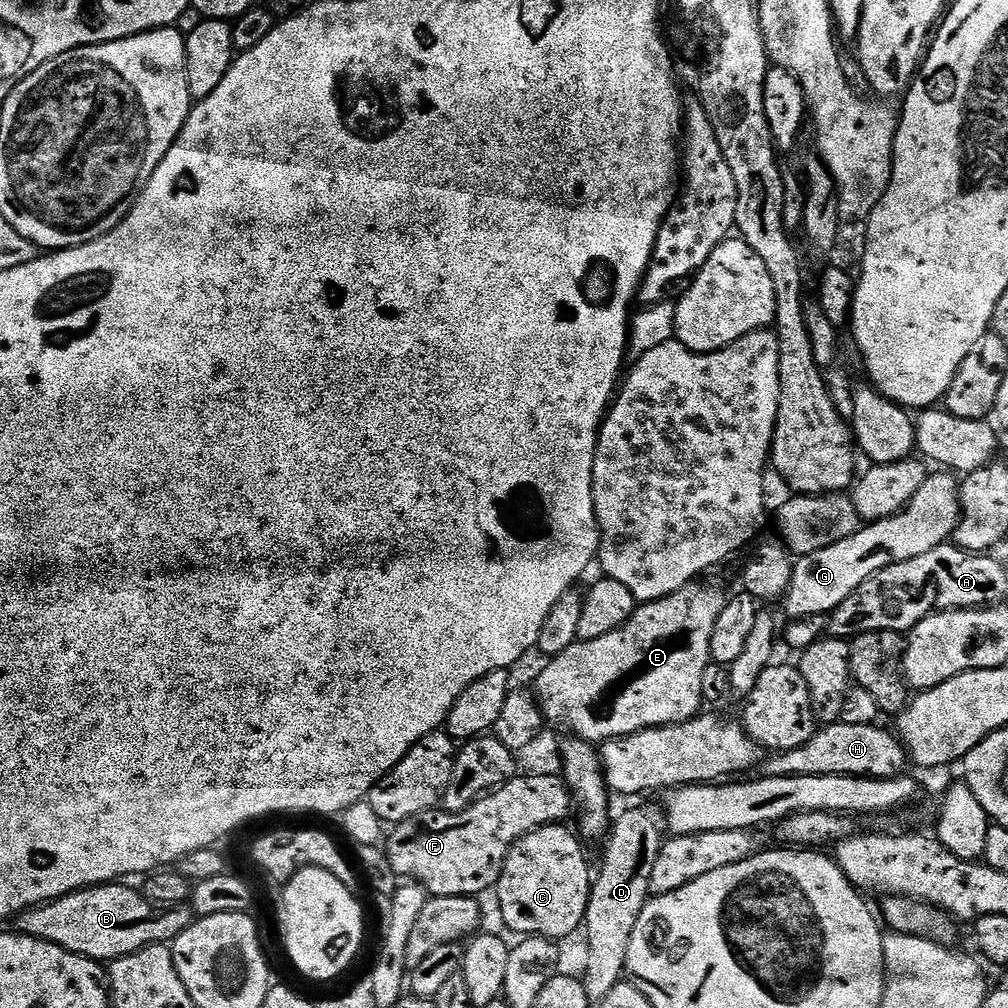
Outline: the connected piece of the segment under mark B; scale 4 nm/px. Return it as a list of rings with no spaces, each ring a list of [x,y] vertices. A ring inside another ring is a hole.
[[[124,882],[97,884],[94,888],[84,888],[80,892],[71,892],[57,900],[52,900],[38,908],[29,908],[18,917],[19,931],[26,936],[39,940],[49,940],[79,956],[85,956],[97,962],[111,962],[126,954],[134,954],[151,944],[168,944],[175,940],[182,930],[192,925],[194,913],[188,904],[179,904],[173,908],[161,908],[159,904],[151,904],[143,891],[127,888]]]

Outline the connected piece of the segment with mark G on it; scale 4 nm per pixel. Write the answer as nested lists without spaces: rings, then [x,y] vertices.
[[[933,471],[923,483],[923,488],[912,499],[912,503],[889,520],[878,520],[861,527],[850,538],[842,538],[842,542],[834,542],[834,546],[826,546],[822,550],[814,550],[814,554],[799,557],[792,565],[792,577],[788,587],[788,595],[782,601],[785,617],[797,620],[803,616],[828,616],[862,582],[866,582],[874,574],[886,570],[886,566],[894,566],[898,562],[906,562],[910,558],[918,558],[918,554],[926,554],[926,550],[934,550],[939,544],[947,544],[952,540],[952,531],[960,521],[960,486],[961,481],[951,471]]]

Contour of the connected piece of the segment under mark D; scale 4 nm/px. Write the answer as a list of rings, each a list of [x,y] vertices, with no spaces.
[[[632,808],[615,817],[606,837],[604,861],[595,873],[583,927],[588,928],[588,957],[584,960],[582,979],[589,1005],[595,1006],[622,983],[626,976],[626,954],[630,934],[650,899],[650,874],[654,858],[666,839],[666,816],[656,808]]]

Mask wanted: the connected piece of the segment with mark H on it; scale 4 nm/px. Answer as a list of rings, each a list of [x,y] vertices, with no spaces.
[[[839,722],[821,727],[806,746],[769,755],[762,764],[763,775],[869,776],[871,780],[891,780],[905,771],[906,753],[899,739],[880,727],[876,724],[850,726]]]

